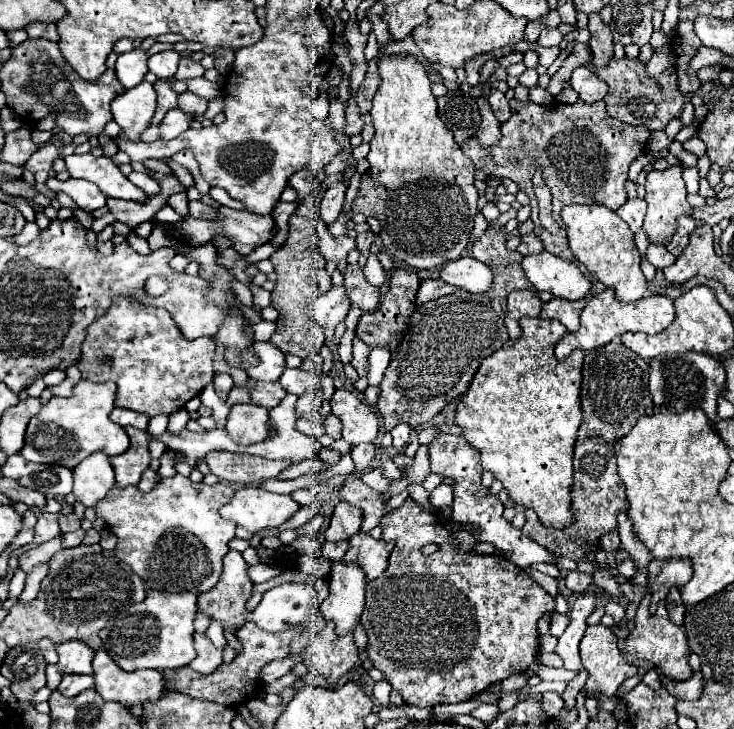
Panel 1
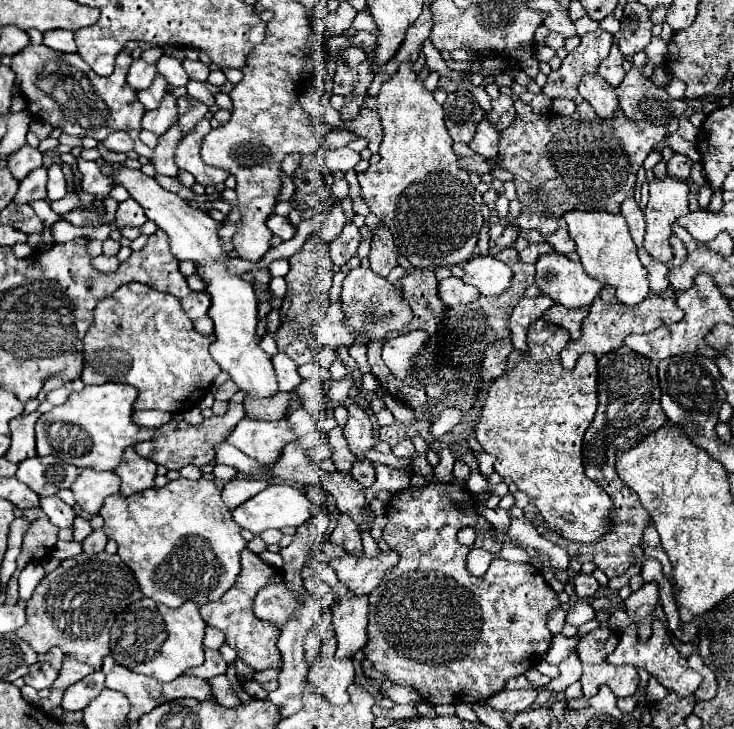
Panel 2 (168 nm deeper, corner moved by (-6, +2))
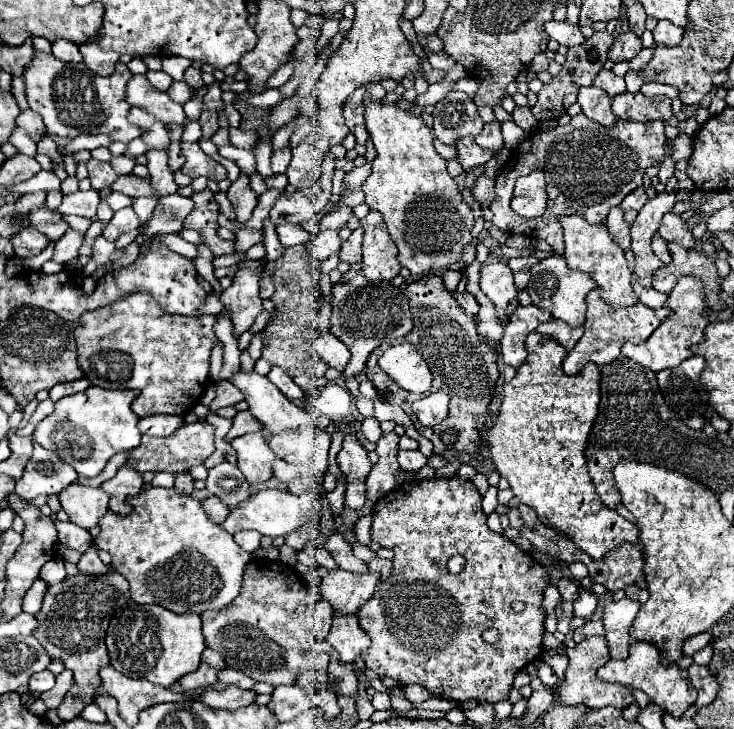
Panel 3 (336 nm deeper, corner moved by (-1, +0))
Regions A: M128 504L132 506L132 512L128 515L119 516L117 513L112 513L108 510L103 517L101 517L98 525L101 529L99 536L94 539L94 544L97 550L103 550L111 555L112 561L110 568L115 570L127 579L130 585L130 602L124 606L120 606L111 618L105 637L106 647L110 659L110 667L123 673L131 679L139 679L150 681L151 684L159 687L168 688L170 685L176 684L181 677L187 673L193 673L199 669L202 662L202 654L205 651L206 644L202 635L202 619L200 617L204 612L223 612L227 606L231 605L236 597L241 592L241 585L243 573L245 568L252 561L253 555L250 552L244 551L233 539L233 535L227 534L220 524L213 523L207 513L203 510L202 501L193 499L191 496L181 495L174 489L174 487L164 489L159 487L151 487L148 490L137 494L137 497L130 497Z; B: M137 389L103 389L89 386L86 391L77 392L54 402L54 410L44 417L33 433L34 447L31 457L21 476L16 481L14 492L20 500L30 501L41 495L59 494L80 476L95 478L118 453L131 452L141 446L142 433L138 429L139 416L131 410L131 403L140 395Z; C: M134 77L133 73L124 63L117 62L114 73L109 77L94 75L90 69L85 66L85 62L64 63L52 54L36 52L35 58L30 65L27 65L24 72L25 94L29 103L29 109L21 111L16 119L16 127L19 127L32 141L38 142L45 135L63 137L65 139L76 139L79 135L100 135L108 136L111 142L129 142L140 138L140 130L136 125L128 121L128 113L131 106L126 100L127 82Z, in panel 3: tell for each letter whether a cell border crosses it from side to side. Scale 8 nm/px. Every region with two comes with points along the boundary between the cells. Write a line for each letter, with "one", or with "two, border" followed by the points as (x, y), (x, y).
A: two, border (131, 601), (140, 604), (156, 603), (178, 614), (194, 612), (199, 616)
B: two, border (33, 441), (38, 441), (45, 448), (57, 454), (80, 475)
C: two, border (29, 108), (39, 115), (44, 124), (46, 134)

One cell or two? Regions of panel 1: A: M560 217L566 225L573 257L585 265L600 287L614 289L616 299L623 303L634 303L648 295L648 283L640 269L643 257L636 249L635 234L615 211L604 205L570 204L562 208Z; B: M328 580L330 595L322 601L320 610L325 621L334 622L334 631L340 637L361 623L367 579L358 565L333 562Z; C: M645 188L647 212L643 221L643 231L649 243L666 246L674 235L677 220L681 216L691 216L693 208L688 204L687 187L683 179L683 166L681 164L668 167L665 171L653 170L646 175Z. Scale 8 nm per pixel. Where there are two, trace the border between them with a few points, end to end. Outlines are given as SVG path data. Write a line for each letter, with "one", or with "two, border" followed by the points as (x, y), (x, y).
A: one
B: one
C: one

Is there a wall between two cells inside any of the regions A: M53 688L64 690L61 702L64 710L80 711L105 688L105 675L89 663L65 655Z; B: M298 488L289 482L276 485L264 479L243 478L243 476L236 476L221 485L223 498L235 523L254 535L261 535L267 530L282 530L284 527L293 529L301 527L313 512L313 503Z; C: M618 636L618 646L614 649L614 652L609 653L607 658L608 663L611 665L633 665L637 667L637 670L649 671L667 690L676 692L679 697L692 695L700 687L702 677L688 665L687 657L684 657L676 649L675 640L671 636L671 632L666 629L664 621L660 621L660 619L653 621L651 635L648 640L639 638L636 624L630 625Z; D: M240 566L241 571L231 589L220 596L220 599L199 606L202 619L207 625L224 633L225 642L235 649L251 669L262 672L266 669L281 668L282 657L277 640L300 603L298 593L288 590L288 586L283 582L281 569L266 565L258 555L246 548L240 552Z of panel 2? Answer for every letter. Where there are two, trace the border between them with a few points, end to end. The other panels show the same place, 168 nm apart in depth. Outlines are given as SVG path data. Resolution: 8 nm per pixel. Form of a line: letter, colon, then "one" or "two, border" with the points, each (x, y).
A: two, border (95, 670), (90, 674), (86, 674), (64, 690)
B: two, border (273, 484), (269, 484), (230, 511)
C: one
D: two, border (282, 581), (266, 584), (252, 600), (252, 612), (259, 619), (280, 630)

